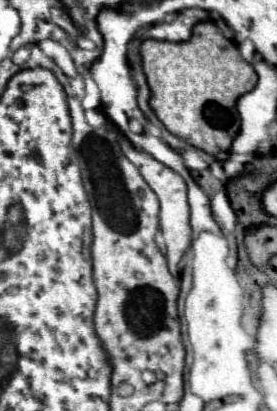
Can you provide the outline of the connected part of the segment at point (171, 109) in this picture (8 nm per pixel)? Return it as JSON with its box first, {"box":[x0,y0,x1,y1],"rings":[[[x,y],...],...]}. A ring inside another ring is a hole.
{"box":[140,22,258,154],"rings":[[[202,22],[202,32],[192,34],[186,42],[144,40],[140,56],[152,92],[150,106],[166,130],[206,154],[230,152],[240,130],[236,102],[258,82],[252,64],[240,56],[236,44],[216,24]]]}

